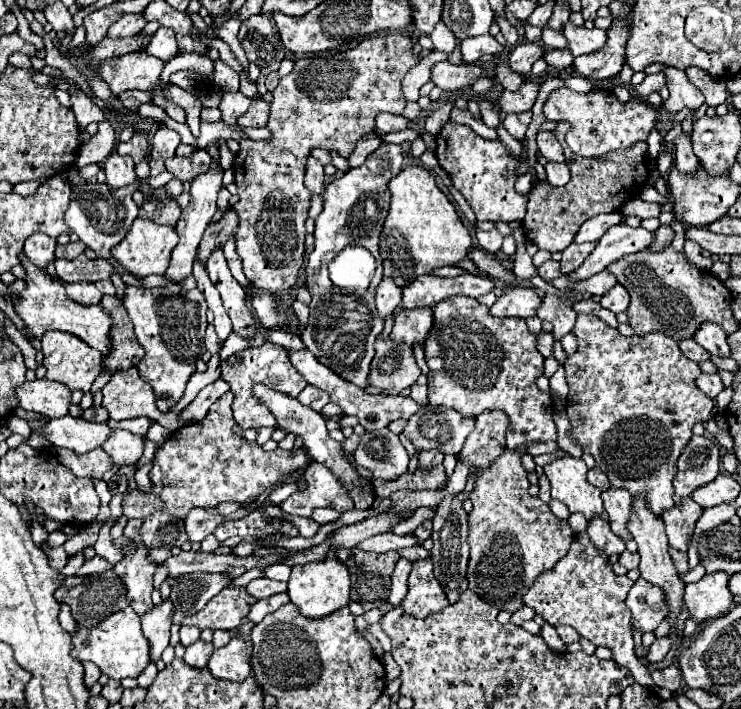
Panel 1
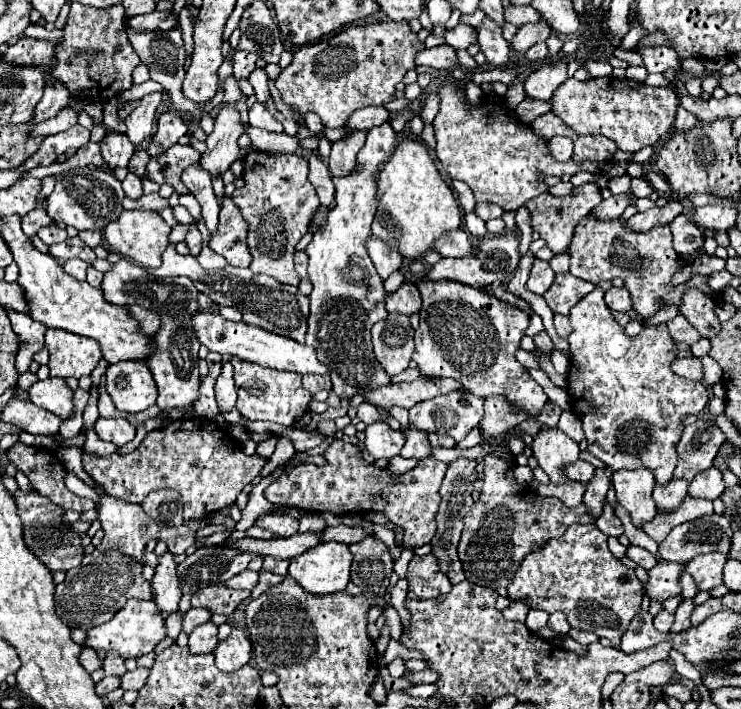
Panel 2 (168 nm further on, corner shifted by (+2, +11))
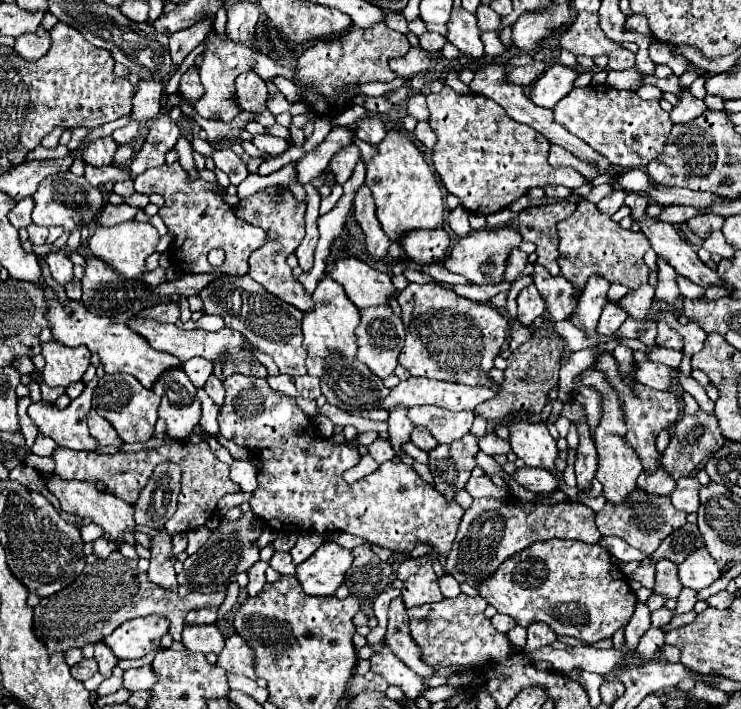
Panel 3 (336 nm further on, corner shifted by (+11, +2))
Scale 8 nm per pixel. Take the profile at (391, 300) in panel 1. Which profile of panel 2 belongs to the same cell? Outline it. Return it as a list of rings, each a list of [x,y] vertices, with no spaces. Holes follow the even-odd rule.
[[[369,237],[369,245],[367,245],[369,257],[375,263],[377,273],[381,275],[381,279],[387,279],[393,271],[399,271],[403,267],[403,257],[401,253],[397,253],[397,249],[391,249],[389,245],[385,245],[385,241],[381,241],[379,237]]]

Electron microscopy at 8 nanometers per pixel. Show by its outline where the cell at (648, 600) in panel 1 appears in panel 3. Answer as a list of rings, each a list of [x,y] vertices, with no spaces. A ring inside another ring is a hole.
[[[660,560],[656,564],[656,584],[652,592],[664,598],[678,598],[680,590],[682,584],[678,580],[678,566],[670,560]]]

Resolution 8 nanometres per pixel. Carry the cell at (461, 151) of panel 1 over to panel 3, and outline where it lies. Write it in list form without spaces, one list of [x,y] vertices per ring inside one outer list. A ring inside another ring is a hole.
[[[444,86],[438,94],[428,94],[430,128],[438,136],[432,150],[434,168],[444,188],[458,196],[462,206],[474,214],[494,214],[508,208],[514,200],[528,194],[532,188],[562,184],[568,188],[580,188],[590,184],[574,168],[554,168],[548,164],[550,142],[534,128],[514,122],[506,110],[482,98],[480,94],[456,94],[450,86]]]

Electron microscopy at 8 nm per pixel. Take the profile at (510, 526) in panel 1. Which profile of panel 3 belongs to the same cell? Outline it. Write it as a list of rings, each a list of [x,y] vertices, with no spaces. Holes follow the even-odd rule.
[[[480,498],[464,512],[452,552],[446,558],[446,572],[452,574],[460,584],[470,584],[478,588],[488,580],[498,566],[508,560],[512,554],[532,546],[538,540],[550,538],[570,538],[582,540],[586,544],[596,544],[600,532],[594,524],[594,510],[576,502],[560,502],[554,506],[544,504],[526,504],[518,498]]]

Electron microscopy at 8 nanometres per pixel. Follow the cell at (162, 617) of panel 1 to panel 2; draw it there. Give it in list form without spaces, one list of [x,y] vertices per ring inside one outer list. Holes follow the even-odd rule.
[[[165,553],[165,555],[159,557],[159,565],[157,565],[155,575],[151,579],[153,601],[163,611],[163,617],[167,617],[169,613],[179,609],[179,601],[181,601],[181,595],[183,595],[175,569],[177,569],[177,563],[175,563],[173,555]]]

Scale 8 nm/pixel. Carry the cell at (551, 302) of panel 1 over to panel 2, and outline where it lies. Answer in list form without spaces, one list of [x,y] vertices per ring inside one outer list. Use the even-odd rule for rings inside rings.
[[[559,273],[559,275],[555,275],[555,281],[553,281],[551,289],[543,295],[543,299],[547,301],[547,305],[551,307],[553,313],[569,315],[571,307],[579,299],[583,299],[587,293],[591,293],[593,289],[595,289],[595,285],[589,281],[581,281],[581,279],[573,277],[571,273]]]

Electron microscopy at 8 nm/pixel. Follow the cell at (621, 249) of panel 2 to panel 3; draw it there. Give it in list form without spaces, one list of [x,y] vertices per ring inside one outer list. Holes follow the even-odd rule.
[[[580,200],[576,214],[560,222],[558,230],[560,230],[558,232],[560,234],[560,256],[558,256],[560,274],[576,288],[584,290],[592,274],[606,278],[610,284],[622,284],[630,290],[636,290],[638,286],[648,284],[650,268],[644,264],[644,254],[652,248],[650,240],[642,232],[624,230],[618,222],[614,222],[606,214],[600,214],[596,204],[588,200]]]

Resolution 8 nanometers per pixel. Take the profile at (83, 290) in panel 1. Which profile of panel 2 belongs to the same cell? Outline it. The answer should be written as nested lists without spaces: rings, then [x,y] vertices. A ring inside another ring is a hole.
[[[67,259],[67,261],[63,263],[65,273],[77,277],[79,281],[85,281],[85,269],[87,269],[87,267],[89,267],[89,263],[85,263],[85,261],[81,261],[81,259]]]

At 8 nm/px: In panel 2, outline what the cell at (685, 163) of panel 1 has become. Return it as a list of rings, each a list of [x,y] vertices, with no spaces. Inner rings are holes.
[[[683,107],[677,109],[677,121],[675,121],[675,129],[677,131],[689,131],[695,123],[697,123],[697,117],[693,117],[693,113],[689,113]]]

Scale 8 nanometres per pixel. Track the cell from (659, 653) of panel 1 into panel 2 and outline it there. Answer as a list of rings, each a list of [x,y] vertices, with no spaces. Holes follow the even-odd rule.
[[[661,609],[661,611],[659,611],[659,615],[655,617],[655,629],[657,629],[657,631],[667,633],[667,631],[671,629],[671,625],[673,625],[673,613],[669,613],[669,611]]]

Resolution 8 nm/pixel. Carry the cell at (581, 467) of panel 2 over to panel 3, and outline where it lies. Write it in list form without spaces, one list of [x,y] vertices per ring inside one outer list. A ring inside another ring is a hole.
[[[520,468],[516,470],[516,474],[512,474],[512,478],[522,484],[526,490],[538,492],[538,494],[546,494],[546,492],[554,492],[560,486],[560,478],[550,474],[548,470],[542,468]]]

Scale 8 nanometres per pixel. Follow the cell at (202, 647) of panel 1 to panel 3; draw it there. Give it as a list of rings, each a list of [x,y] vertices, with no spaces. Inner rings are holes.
[[[216,624],[208,626],[184,626],[182,632],[182,644],[188,652],[220,652],[224,646],[224,636],[218,632]]]

